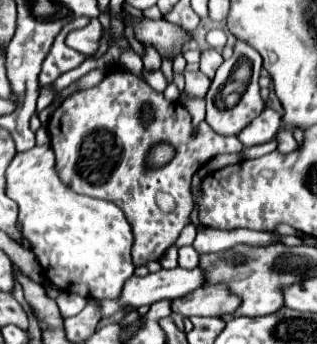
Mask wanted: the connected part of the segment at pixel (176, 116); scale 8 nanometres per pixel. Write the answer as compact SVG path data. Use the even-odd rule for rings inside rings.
M123 69L111 71L101 85L93 89L85 89L79 93L73 93L63 101L63 105L51 115L47 125L49 137L51 137L51 149L57 157L57 171L63 171L63 181L77 193L99 197L105 201L115 203L123 209L133 235L133 263L147 265L151 261L159 261L161 255L169 245L175 243L181 229L189 223L189 215L193 209L189 185L191 177L215 155L219 153L237 153L243 149L241 141L237 137L221 137L213 129L209 129L207 121L201 121L197 127L191 121L191 115L181 103L169 103L163 95L155 93L147 83L137 81L137 77L131 77ZM143 111L151 111L151 119L143 119ZM155 143L169 143L175 149L175 157L165 163L163 167L149 167L147 159ZM167 195L173 199L171 207L161 207L157 197Z

